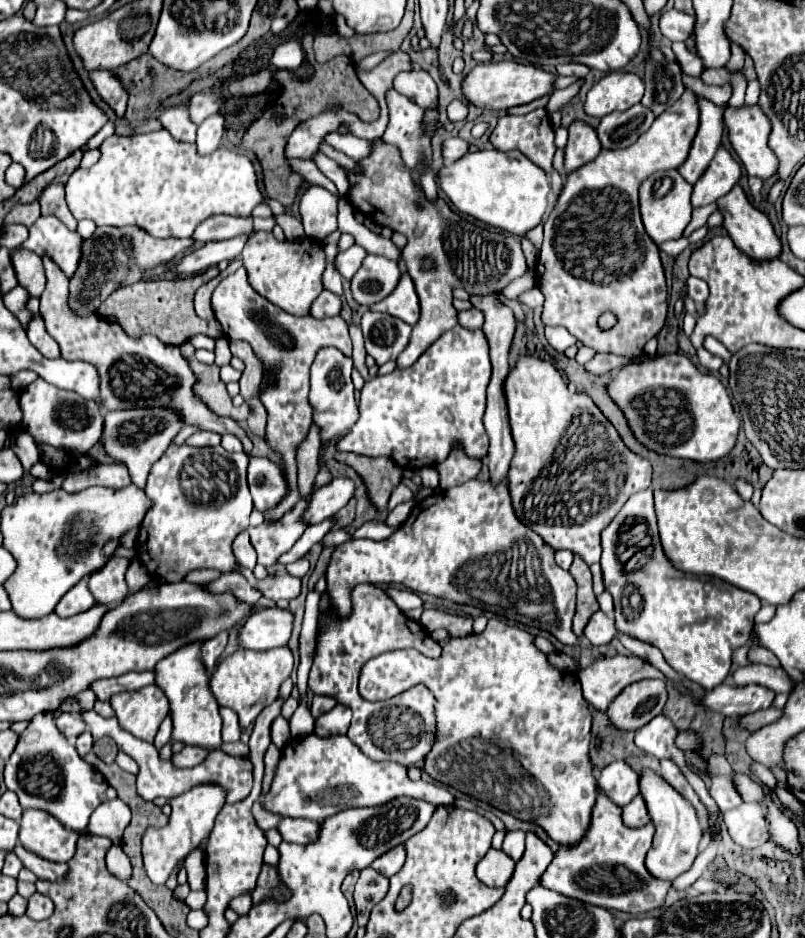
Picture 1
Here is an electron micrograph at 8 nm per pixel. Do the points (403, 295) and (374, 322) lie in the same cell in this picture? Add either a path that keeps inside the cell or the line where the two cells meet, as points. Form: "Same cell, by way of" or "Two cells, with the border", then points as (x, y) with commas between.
Two cells, with the border (369, 310), (387, 313), (387, 315), (397, 317), (397, 319), (405, 321), (405, 323), (412, 326)

